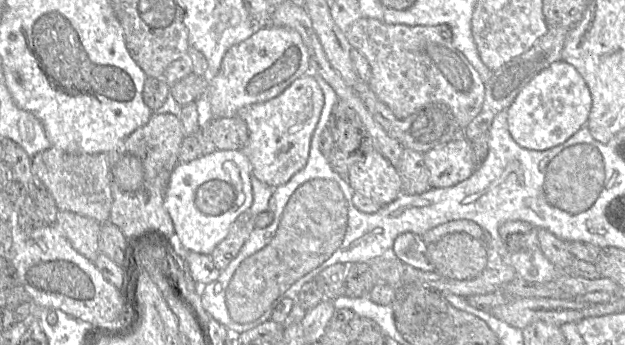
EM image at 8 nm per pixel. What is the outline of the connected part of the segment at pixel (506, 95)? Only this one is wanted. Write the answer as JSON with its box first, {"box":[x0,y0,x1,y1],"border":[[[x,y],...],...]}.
{"box":[463,27,570,142],"border":[[[548,27],[547,32],[529,50],[516,56],[493,72],[491,78],[484,83],[485,95],[481,111],[463,130],[463,137],[471,142],[481,134],[488,132],[494,117],[500,111],[511,106],[525,85],[552,63],[562,60],[561,53],[570,28]]]}

